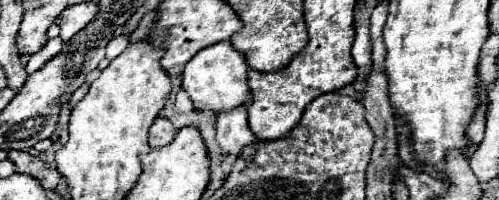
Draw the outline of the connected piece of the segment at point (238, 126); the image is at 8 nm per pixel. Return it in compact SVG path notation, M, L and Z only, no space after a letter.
M237 107L229 113L217 115L217 143L223 157L239 157L249 145L255 143L255 135L247 125L247 107Z

